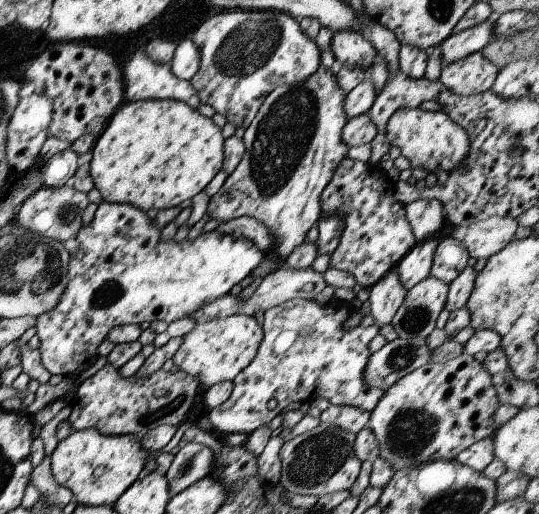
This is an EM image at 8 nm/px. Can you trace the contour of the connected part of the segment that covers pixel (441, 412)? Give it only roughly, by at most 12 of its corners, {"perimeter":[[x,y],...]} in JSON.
{"perimeter":[[463,353],[385,390],[368,427],[394,471],[495,433],[491,375]]}

